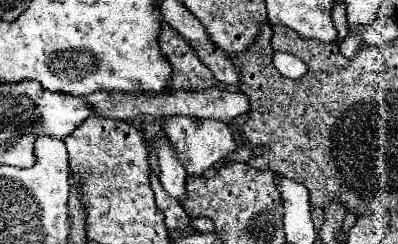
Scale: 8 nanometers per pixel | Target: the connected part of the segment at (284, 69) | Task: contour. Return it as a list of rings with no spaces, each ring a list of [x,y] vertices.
[[[275,53],[273,65],[279,69],[279,73],[283,77],[289,77],[289,79],[299,79],[297,75],[291,75],[291,73],[305,73],[307,71],[307,65],[293,53]]]

